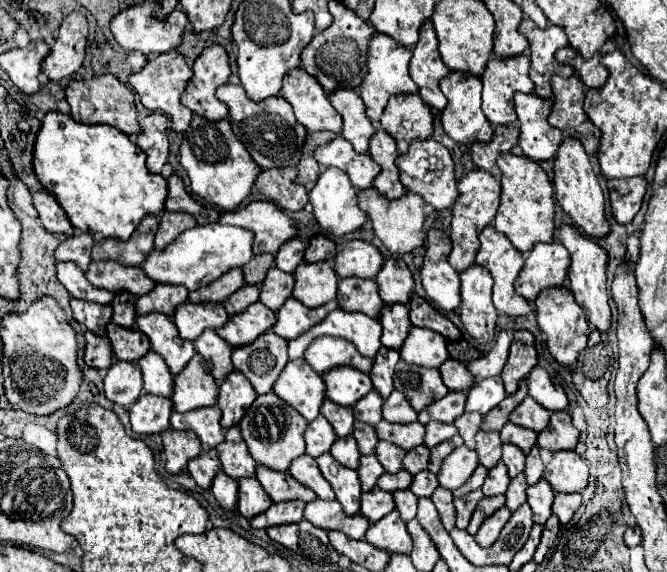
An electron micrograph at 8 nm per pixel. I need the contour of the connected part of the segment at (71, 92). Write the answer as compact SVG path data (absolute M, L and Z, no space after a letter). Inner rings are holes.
M102 74L102 76L94 76L90 80L72 80L66 86L66 100L72 108L72 118L76 122L86 122L86 124L110 124L116 126L120 132L128 134L128 136L136 136L140 132L140 124L136 120L136 106L134 106L134 94L130 92L130 88L126 84L122 84L116 76L112 74ZM82 102L90 102L94 106L94 112L90 116L82 116L80 112L80 104Z

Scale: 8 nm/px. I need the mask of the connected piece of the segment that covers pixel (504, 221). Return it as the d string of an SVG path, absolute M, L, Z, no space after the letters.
M502 154L498 156L502 170L502 198L494 218L494 226L502 232L518 252L530 252L536 242L554 242L554 198L552 182L538 162L526 156Z

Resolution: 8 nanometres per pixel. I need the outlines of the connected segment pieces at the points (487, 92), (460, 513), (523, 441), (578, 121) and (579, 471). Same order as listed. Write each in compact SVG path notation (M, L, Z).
M514 56L514 60L488 60L486 72L482 74L482 110L490 124L514 124L514 92L530 94L534 84L528 76L530 58Z
M474 490L462 498L454 498L454 506L456 506L456 526L458 528L466 528L468 526L468 520L476 508L476 504L480 502L482 498L482 490Z
M504 424L504 428L500 430L500 438L502 442L510 442L510 444L516 444L524 454L530 452L530 448L536 444L536 432L534 430L526 430L522 426L516 426L516 424Z
M556 76L552 80L552 90L554 108L550 114L550 124L560 132L566 132L568 136L580 140L584 150L590 156L594 156L600 144L600 132L582 110L586 86L576 76L570 78Z
M554 452L546 464L544 478L554 492L582 492L588 482L588 466L576 452Z

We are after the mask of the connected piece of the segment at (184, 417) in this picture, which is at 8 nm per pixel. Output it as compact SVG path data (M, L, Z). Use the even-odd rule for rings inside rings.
M218 406L198 408L192 412L184 412L184 414L174 410L170 424L176 430L196 432L204 452L208 452L210 448L216 448L224 440L224 428L220 426L220 408Z

